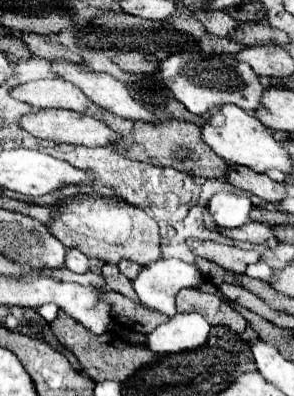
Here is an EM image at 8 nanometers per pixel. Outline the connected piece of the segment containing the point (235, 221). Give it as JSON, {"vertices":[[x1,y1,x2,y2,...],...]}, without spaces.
{"vertices":[[215,193,209,201,209,213,223,229,243,227,249,221,251,209,253,203,249,201,249,197,237,193]]}

